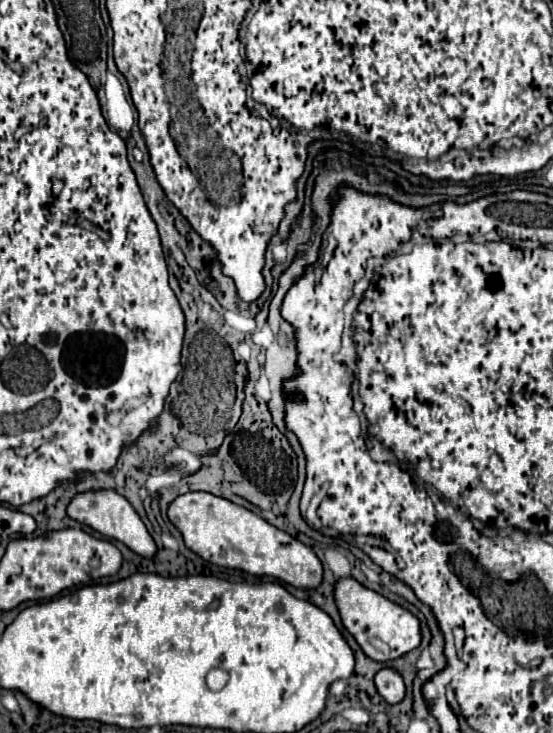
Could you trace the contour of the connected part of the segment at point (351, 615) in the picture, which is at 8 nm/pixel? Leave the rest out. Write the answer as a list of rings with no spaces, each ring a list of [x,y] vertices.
[[[347,576],[347,578],[337,580],[333,596],[335,596],[337,608],[341,612],[343,626],[357,640],[357,644],[369,658],[373,658],[377,662],[395,660],[395,658],[403,656],[405,652],[419,646],[419,642],[421,642],[419,620],[409,610],[405,610],[405,608],[397,606],[395,602],[387,600],[385,596],[365,588],[355,578]]]

